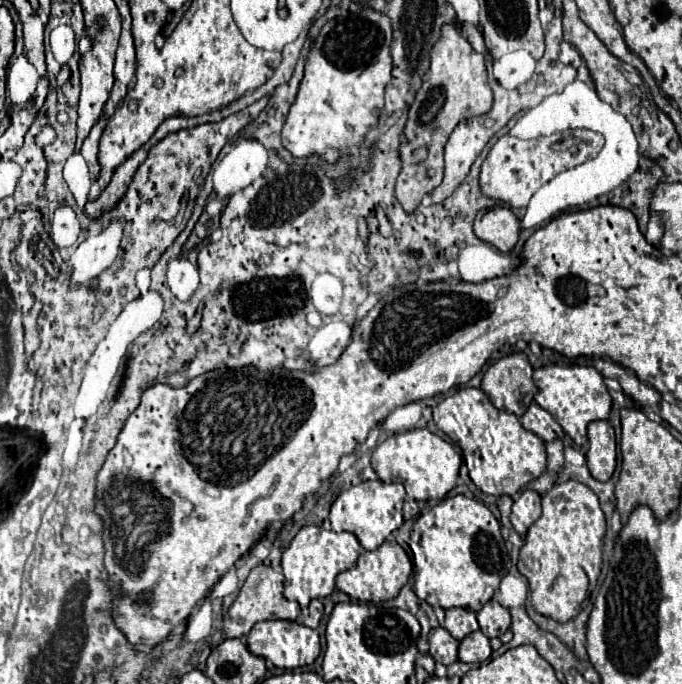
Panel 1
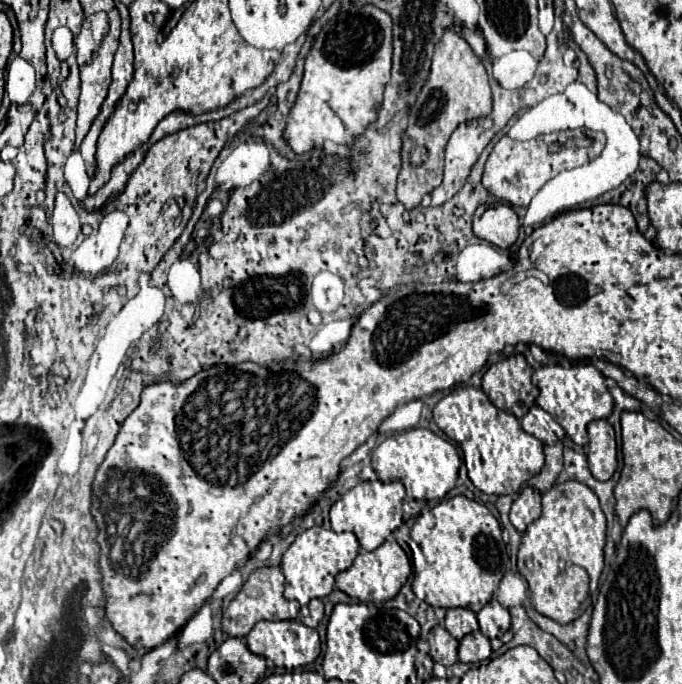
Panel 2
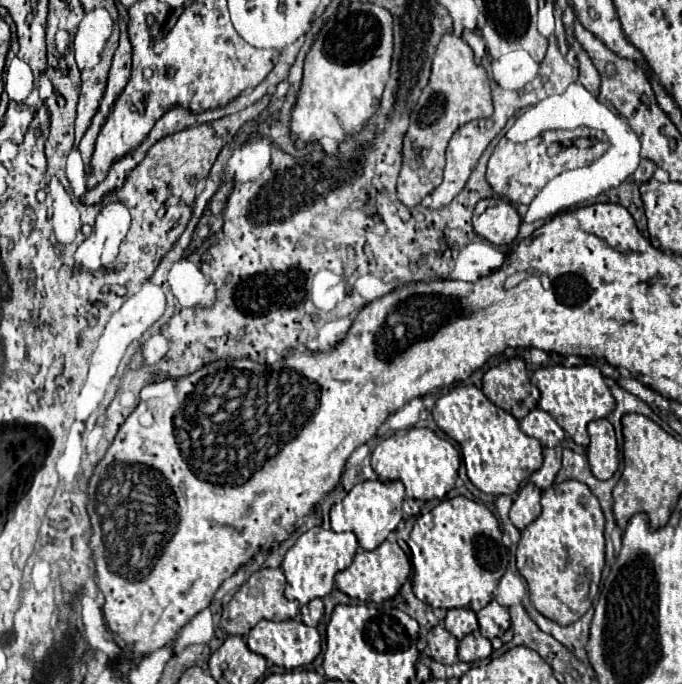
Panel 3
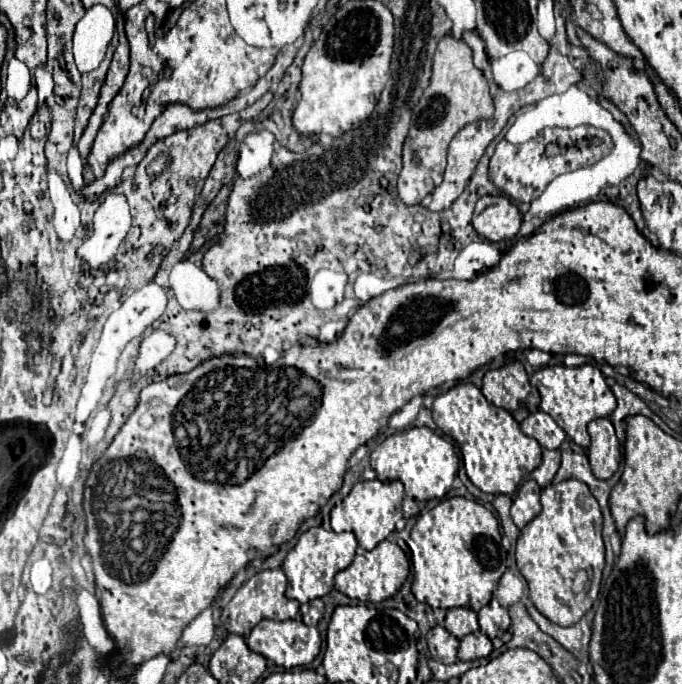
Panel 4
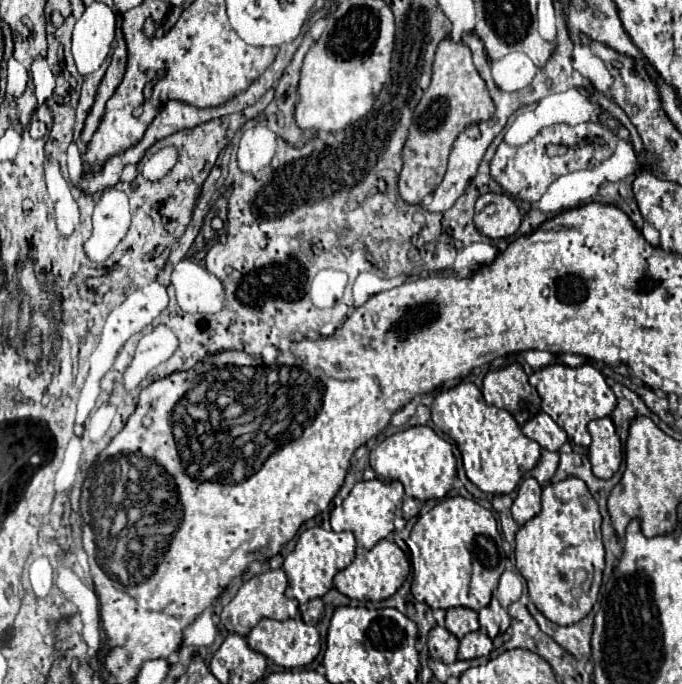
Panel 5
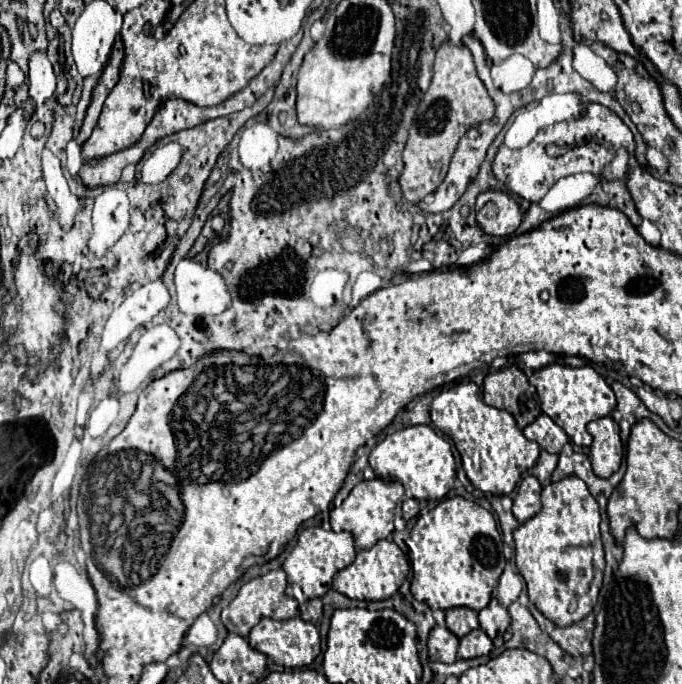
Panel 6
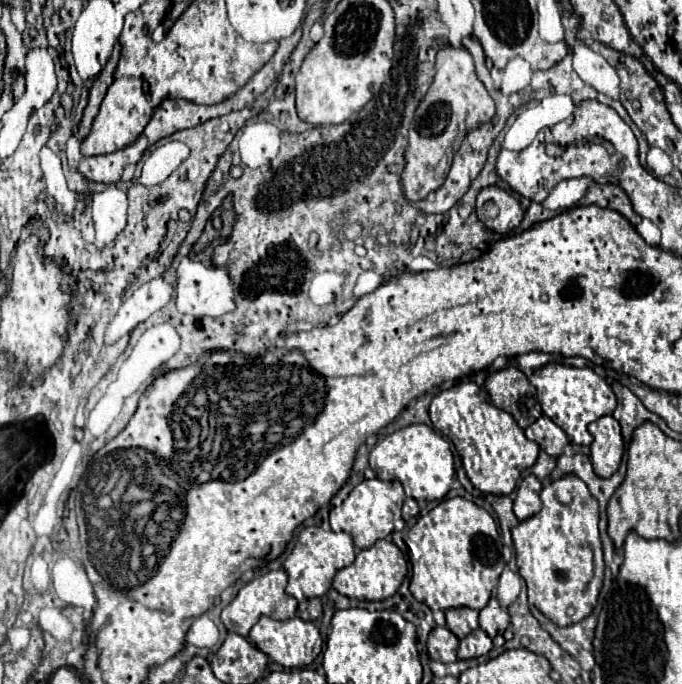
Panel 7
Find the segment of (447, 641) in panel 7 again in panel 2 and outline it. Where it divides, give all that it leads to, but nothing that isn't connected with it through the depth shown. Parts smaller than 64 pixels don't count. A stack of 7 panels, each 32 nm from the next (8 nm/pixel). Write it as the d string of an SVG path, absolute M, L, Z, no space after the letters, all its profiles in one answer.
M444 626L432 628L427 640L430 645L429 655L434 662L440 662L444 666L452 666L458 662L458 640L450 636Z

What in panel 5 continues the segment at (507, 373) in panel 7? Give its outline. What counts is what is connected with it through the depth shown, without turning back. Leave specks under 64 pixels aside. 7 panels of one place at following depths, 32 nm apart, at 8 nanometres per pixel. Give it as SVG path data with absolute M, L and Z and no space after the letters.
M520 364L488 372L482 386L484 400L496 408L508 410L518 426L524 426L532 416L540 412L540 396L530 386L528 376Z

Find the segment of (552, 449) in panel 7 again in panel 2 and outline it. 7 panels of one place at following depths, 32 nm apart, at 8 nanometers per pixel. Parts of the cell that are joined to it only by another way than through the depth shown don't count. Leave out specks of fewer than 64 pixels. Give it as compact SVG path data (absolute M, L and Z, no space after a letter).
M532 406L530 412L520 420L520 424L522 424L524 432L536 436L546 446L552 446L566 436L562 426L548 412L544 412L540 406Z

